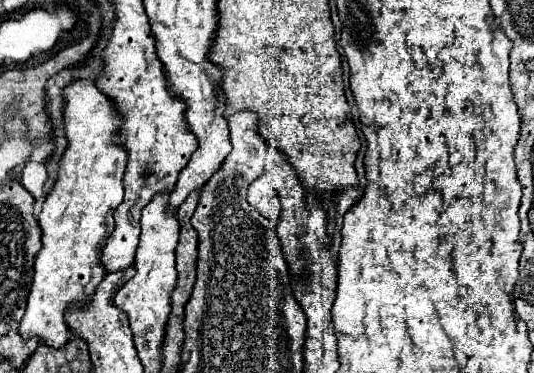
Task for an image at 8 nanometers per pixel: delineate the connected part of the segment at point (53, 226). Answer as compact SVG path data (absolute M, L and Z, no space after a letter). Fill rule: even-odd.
M77 80L63 94L67 100L65 134L69 146L59 162L59 178L39 214L43 248L35 256L27 310L19 324L23 340L37 336L51 348L63 348L69 340L69 328L63 320L69 304L87 306L105 276L99 258L105 240L115 228L113 212L123 202L123 172L127 164L125 148L117 144L121 116L111 108L111 100L91 80Z

